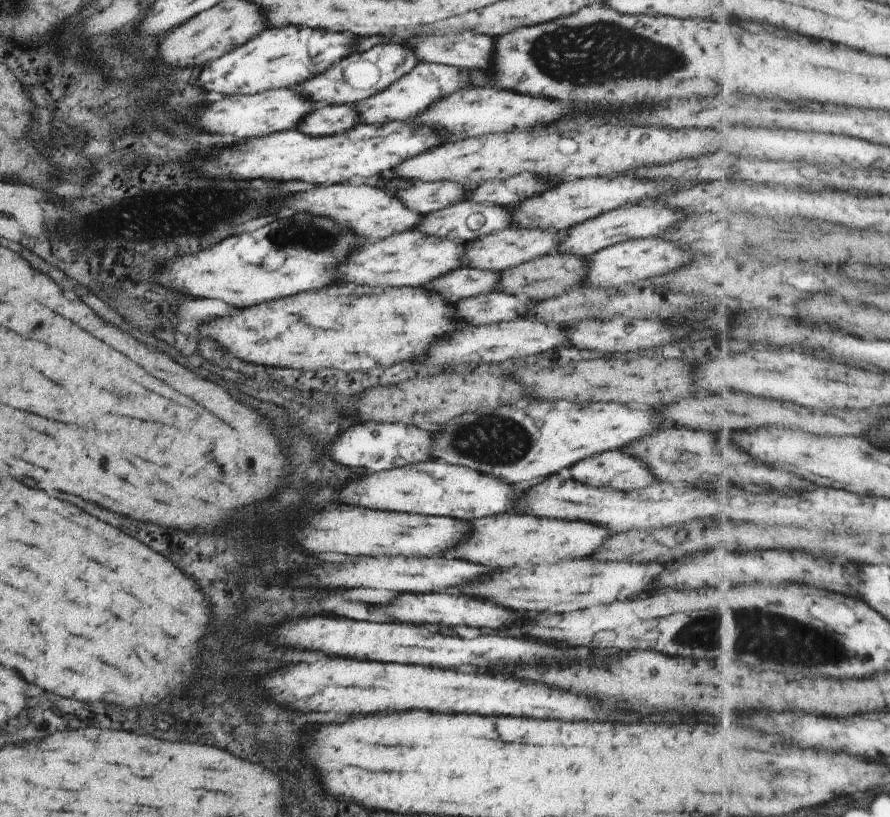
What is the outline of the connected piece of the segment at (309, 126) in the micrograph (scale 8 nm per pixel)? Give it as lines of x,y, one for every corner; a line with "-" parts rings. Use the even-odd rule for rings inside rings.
317,104
294,128
310,137
324,137
339,134
359,122
353,106

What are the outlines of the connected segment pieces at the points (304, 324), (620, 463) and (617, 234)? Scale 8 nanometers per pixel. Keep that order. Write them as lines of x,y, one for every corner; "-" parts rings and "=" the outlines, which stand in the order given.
331,284
331,286
323,286
319,290
311,290
311,292
299,292
299,294
293,294
293,296
285,296
285,298
277,298
275,302
259,302
259,308
257,306
249,306
249,308
243,308
243,314
241,310
237,314
231,314
231,316
223,316
223,318
213,318
209,324
201,324
199,326
199,334
207,338
207,334
211,336
211,340
219,346
219,348
227,348
227,354
231,356
237,356
237,358
243,358
245,362
251,362
251,364
261,364
261,366
275,366
275,368
299,368
299,370
317,370
317,368
337,368
337,370
343,370
343,372
351,372
351,370
367,370
367,368
373,368
373,366
389,366
389,364
397,364
397,362
405,362
405,360
413,360
417,358
419,354
423,354
423,350
439,336
443,336
453,320
449,318
453,310
447,306
447,302
443,302
437,294
429,294
421,288
369,288
369,286
355,286
355,284
=
611,450
593,454
589,458
583,458
581,462
573,464
569,468
571,478
593,488
611,488
613,490
637,490
647,486
653,476
647,472
647,468
623,452
=
634,204
631,206
623,206
614,208
605,214
599,214
591,220
585,219
585,222
580,222
571,226
565,234
565,238
556,244
556,252
560,255
579,255
589,256
595,251
601,250
609,244
631,240
631,239
644,239
649,237
659,237
669,224
677,222
683,214
677,214
679,211
659,206
651,205
645,207
643,205

